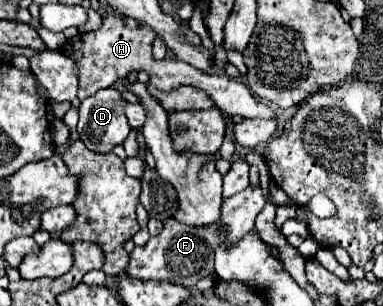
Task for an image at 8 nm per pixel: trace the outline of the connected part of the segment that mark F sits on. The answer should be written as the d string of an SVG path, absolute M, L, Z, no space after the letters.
M247 187L245 191L223 199L221 205L221 219L219 223L211 225L185 225L177 219L165 219L163 231L157 237L151 237L145 245L135 247L129 259L125 273L131 279L155 279L155 281L171 281L181 287L193 289L201 277L209 277L215 273L213 255L215 251L225 245L227 249L239 243L249 231L253 231L255 217L265 207L265 199L259 187Z

